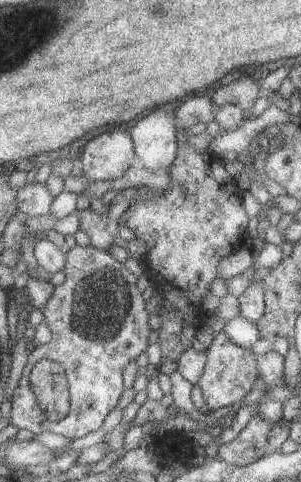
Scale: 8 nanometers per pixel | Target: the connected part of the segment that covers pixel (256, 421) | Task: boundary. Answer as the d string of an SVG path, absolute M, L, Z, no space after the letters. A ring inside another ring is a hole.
M260 405L255 415L232 442L217 448L216 457L228 464L246 466L268 454L268 434L275 424L261 416Z

